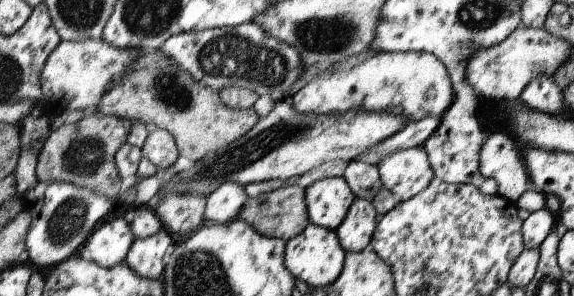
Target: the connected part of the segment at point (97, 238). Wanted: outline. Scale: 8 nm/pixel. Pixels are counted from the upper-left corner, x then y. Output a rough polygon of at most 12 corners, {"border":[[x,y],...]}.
{"border":[[124,218],[103,222],[85,242],[90,260],[112,268],[134,242]]}

